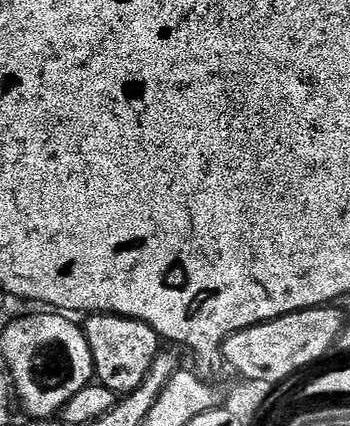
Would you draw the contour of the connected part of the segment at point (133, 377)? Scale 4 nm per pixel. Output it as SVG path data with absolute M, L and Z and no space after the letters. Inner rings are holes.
M88 314L82 322L90 351L93 352L95 381L117 396L134 392L146 380L154 360L162 353L162 339L150 324L121 314Z

